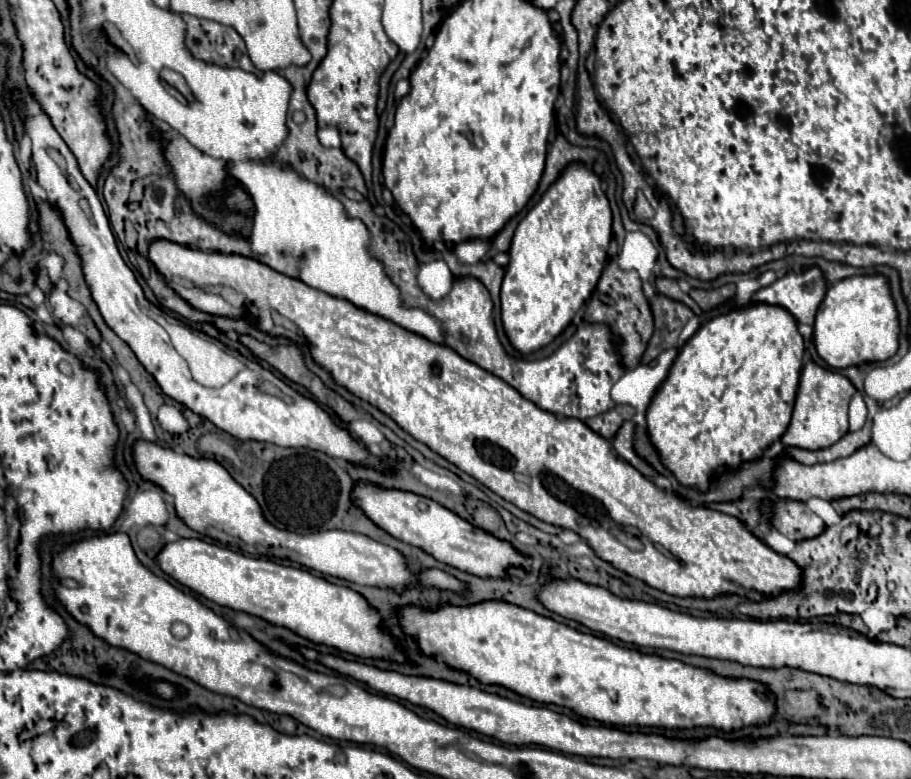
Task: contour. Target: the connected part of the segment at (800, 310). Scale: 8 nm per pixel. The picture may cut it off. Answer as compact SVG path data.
M811 266L801 274L787 274L773 284L757 290L753 302L765 302L787 308L799 324L813 326L815 314L823 302L829 282L819 266Z

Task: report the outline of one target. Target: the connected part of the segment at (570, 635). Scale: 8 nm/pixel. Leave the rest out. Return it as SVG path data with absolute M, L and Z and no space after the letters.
M481 602L467 608L441 606L435 612L411 606L401 610L401 626L405 634L417 638L423 654L437 656L441 662L469 672L483 684L501 684L531 700L567 706L575 714L583 718L595 718L603 724L649 728L713 726L729 732L733 728L765 722L775 712L771 694L757 682L711 676L711 672L693 668L679 660L665 660L653 654L621 648L605 638L583 634L561 622L507 602Z

